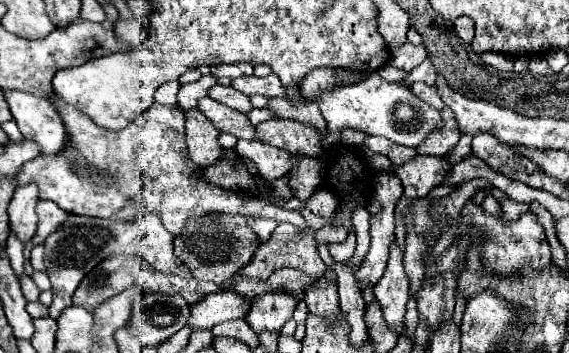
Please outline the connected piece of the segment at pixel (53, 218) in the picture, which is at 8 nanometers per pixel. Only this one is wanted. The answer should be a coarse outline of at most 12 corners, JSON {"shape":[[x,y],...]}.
{"shape":[[53,201],[37,203],[37,233],[33,245],[41,245],[65,219]]}

